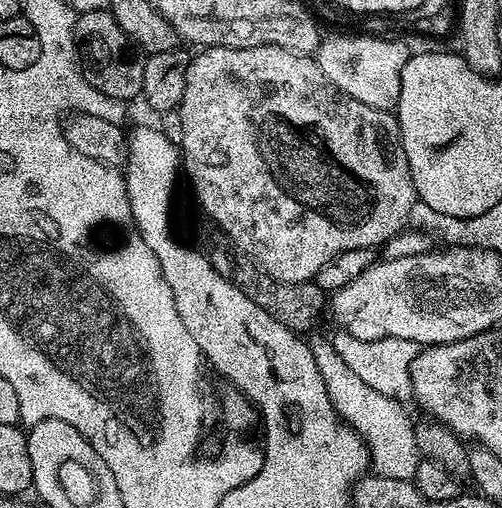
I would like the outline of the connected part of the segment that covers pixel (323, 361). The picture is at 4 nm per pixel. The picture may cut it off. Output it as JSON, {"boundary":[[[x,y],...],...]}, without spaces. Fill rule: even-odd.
{"boundary":[[[329,339],[313,341],[310,349],[316,358],[316,366],[320,366],[320,378],[324,378],[324,386],[328,386],[328,398],[332,398],[336,414],[349,428],[360,434],[360,438],[370,449],[373,471],[384,478],[413,481],[420,457],[414,433],[415,421],[410,420],[406,413],[407,405],[403,401],[379,394],[362,379],[356,378],[356,374],[352,374],[352,370],[344,366],[344,358],[336,354]]]}

